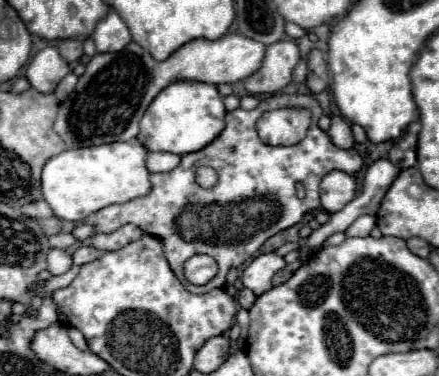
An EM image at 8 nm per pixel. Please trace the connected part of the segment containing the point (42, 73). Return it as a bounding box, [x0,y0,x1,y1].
[25,48,69,94]

